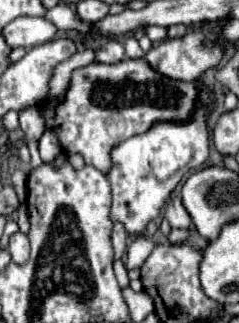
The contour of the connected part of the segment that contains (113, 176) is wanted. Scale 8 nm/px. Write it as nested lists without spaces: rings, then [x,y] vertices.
[[[202,78],[196,80],[196,88],[198,96],[194,112],[188,120],[156,122],[146,132],[120,142],[110,152],[112,158],[112,168],[108,172],[108,182],[112,188],[110,220],[120,222],[128,236],[140,236],[146,224],[160,214],[162,206],[166,204],[168,196],[178,186],[178,182],[184,178],[184,174],[188,174],[194,168],[200,168],[210,156],[206,122],[214,110],[216,94]]]

